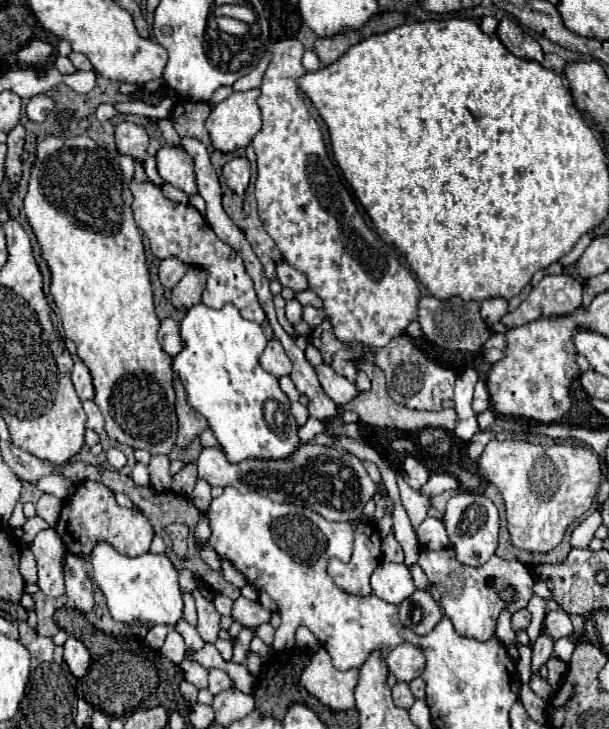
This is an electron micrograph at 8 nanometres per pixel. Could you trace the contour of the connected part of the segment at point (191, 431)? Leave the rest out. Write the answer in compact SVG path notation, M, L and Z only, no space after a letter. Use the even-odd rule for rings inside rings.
M175 377L173 381L173 387L177 391L177 401L175 401L175 413L177 413L177 419L179 419L179 435L177 435L177 445L185 447L189 445L205 427L207 427L207 421L205 417L201 417L195 409L191 409L185 401L185 389L181 385L181 381Z

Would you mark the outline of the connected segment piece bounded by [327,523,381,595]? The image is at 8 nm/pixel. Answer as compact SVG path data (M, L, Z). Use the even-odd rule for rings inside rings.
M357 523L355 525L355 543L351 563L341 563L339 559L329 559L327 573L335 585L347 593L369 595L371 585L369 577L379 565L381 557L381 537L373 525Z

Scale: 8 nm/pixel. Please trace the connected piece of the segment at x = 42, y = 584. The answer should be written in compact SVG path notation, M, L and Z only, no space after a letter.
M45 529L37 533L37 537L31 543L31 551L37 561L39 569L39 589L47 597L59 597L65 593L65 583L63 583L63 555L65 555L65 545L61 537L57 535L55 529Z

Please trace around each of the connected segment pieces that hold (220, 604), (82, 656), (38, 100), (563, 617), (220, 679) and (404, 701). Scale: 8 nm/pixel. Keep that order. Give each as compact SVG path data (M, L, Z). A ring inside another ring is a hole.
M217 595L213 599L213 605L215 605L215 609L217 609L219 615L229 615L231 607L233 607L233 601L229 597L225 597L225 595Z
M69 637L67 639L67 643L69 643L69 653L65 653L65 661L71 665L71 673L75 675L75 677L83 677L85 673L87 673L87 667L89 667L89 651L87 651L87 647L81 643L81 641L77 641L75 637Z
M35 95L35 97L31 97L31 101L27 105L27 117L31 121L41 123L53 107L55 107L55 99L51 95Z
M557 609L557 611L547 613L543 625L545 625L547 633L553 637L553 641L557 641L559 637L569 637L569 635L573 633L571 617L569 617L569 613L565 613L563 609Z
M211 669L209 671L209 691L213 693L213 695L217 695L219 691L223 691L223 685L227 685L227 681L229 681L231 677L225 673L225 671L221 671L221 669ZM219 685L221 685L221 689L219 689ZM213 689L219 689L219 691L213 691Z
M397 683L393 687L393 701L395 701L397 707L411 709L411 705L415 703L415 697L413 697L413 693L411 693L411 689L409 689L407 683Z

